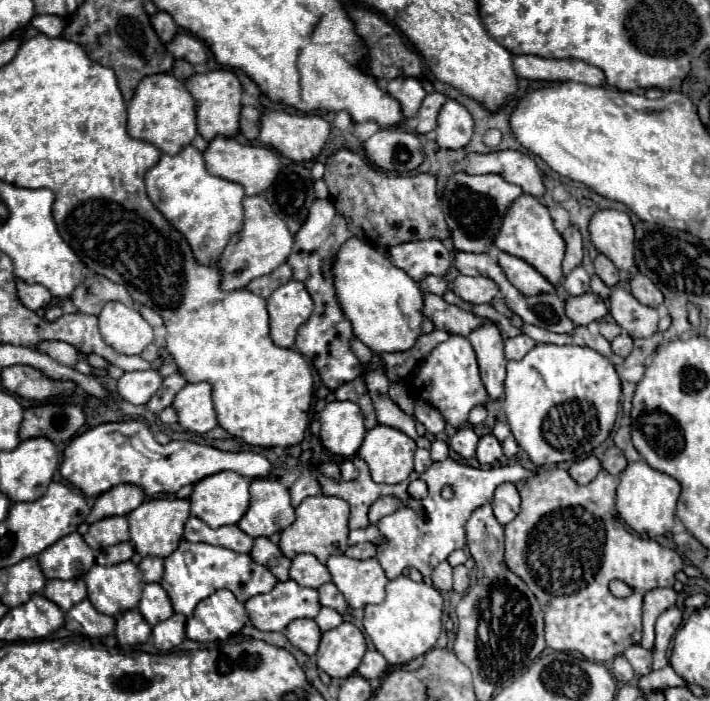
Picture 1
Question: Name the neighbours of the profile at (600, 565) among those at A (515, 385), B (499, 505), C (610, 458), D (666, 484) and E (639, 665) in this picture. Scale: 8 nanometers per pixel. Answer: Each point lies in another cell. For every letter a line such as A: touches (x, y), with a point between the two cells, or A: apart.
A: touches (548, 466)
B: touches (519, 507)
C: touches (609, 473)
D: touches (623, 521)
E: touches (629, 647)

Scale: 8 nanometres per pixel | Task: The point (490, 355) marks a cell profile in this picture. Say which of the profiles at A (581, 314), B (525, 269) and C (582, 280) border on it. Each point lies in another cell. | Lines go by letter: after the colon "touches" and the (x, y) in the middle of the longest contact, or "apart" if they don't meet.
A: apart
B: apart
C: apart

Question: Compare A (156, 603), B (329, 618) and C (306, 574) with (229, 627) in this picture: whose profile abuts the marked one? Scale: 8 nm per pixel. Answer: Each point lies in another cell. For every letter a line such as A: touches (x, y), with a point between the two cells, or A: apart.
A: apart
B: apart
C: apart

